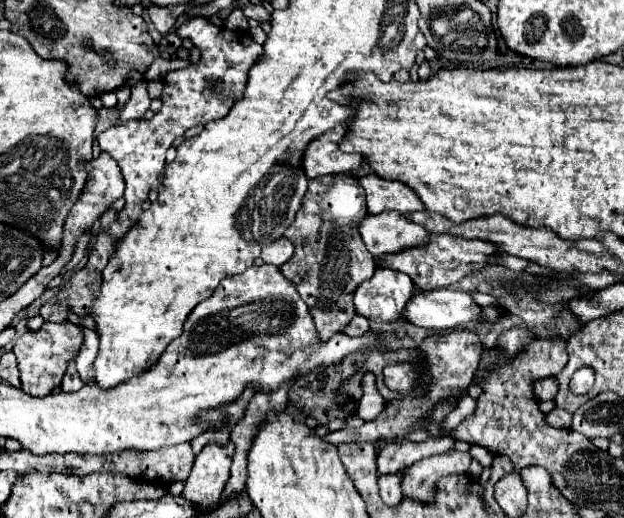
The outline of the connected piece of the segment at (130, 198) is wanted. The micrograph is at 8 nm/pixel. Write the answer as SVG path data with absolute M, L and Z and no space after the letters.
M192 18L178 28L178 34L182 38L190 38L194 46L200 48L200 62L168 72L164 78L162 110L154 114L152 120L128 120L98 134L100 148L122 168L126 180L124 200L128 204L144 204L150 190L162 188L166 150L178 136L184 136L184 132L192 126L220 120L230 112L230 108L244 96L248 72L264 50L248 32L214 26L206 18Z

